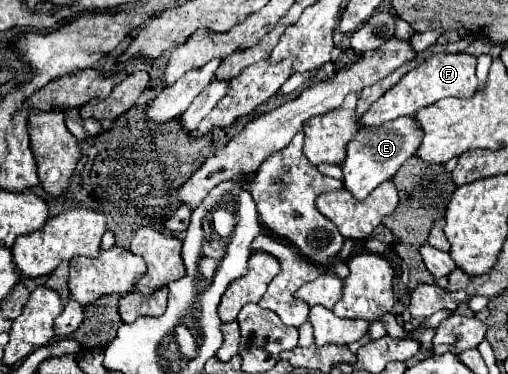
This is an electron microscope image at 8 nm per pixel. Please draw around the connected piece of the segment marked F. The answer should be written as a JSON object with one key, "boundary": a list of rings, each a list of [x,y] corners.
{"boundary":[[[468,52],[460,54],[432,54],[420,66],[410,70],[396,86],[392,86],[378,102],[370,106],[370,110],[362,116],[364,126],[380,126],[398,116],[414,116],[420,108],[426,108],[446,96],[456,98],[472,98],[478,90],[476,78],[476,56]]]}

